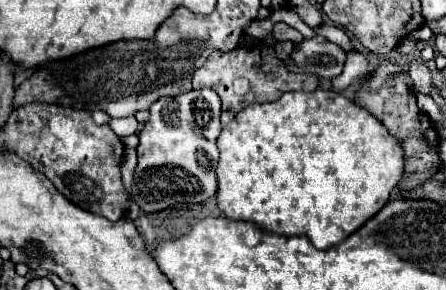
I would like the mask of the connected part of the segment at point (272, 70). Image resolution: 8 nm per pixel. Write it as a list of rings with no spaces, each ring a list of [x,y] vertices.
[[[261,43],[251,49],[235,47],[233,51],[213,51],[205,65],[193,73],[193,89],[209,87],[221,97],[223,111],[239,113],[251,103],[267,103],[279,99],[287,91],[315,91],[317,77],[305,73],[291,73],[283,61],[275,57],[271,45]]]

